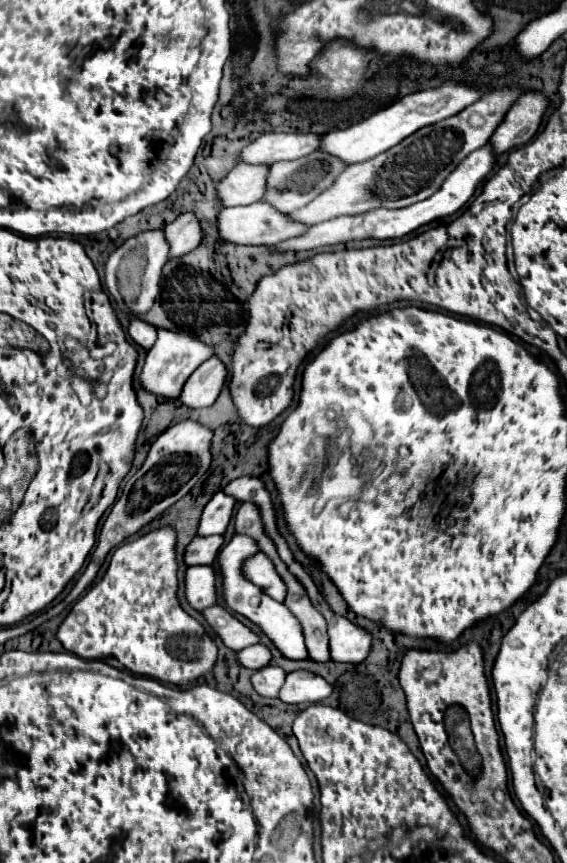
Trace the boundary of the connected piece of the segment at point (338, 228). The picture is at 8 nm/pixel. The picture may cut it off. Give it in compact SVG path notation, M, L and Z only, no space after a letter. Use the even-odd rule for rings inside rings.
M489 144L475 150L471 156L467 156L451 176L447 176L447 180L443 182L443 186L437 190L437 194L433 194L431 198L417 202L413 206L407 208L399 208L399 210L385 210L385 208L377 208L373 212L365 212L359 216L339 216L337 220L327 220L321 224L311 226L307 232L303 232L301 236L283 240L277 246L267 246L267 250L271 252L281 252L281 254L297 254L297 252L305 252L305 250L315 250L321 246L333 246L333 244L345 244L351 240L365 240L365 238L375 238L375 240L391 240L391 238L403 238L409 232L417 230L419 226L425 226L437 218L445 218L455 214L475 192L477 184L491 172L493 164L495 164L495 154L489 152Z

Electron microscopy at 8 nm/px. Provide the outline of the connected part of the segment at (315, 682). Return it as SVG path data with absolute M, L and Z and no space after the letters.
M295 670L289 672L285 678L285 684L281 686L279 700L285 704L301 704L301 702L321 702L333 692L331 684L327 684L321 676L307 672L307 670Z

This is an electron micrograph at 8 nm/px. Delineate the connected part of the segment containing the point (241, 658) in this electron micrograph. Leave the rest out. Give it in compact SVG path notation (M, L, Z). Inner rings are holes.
M253 644L253 646L237 652L237 662L245 668L251 668L251 670L259 670L259 668L267 666L269 658L271 658L271 652L261 644Z

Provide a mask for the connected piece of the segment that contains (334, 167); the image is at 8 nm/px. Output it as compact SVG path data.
M311 152L309 156L303 156L293 162L277 162L269 168L267 176L267 190L261 198L261 202L267 202L269 206L275 206L279 212L293 212L305 204L309 204L319 192L329 188L335 178L345 170L345 164L329 154L323 152Z

